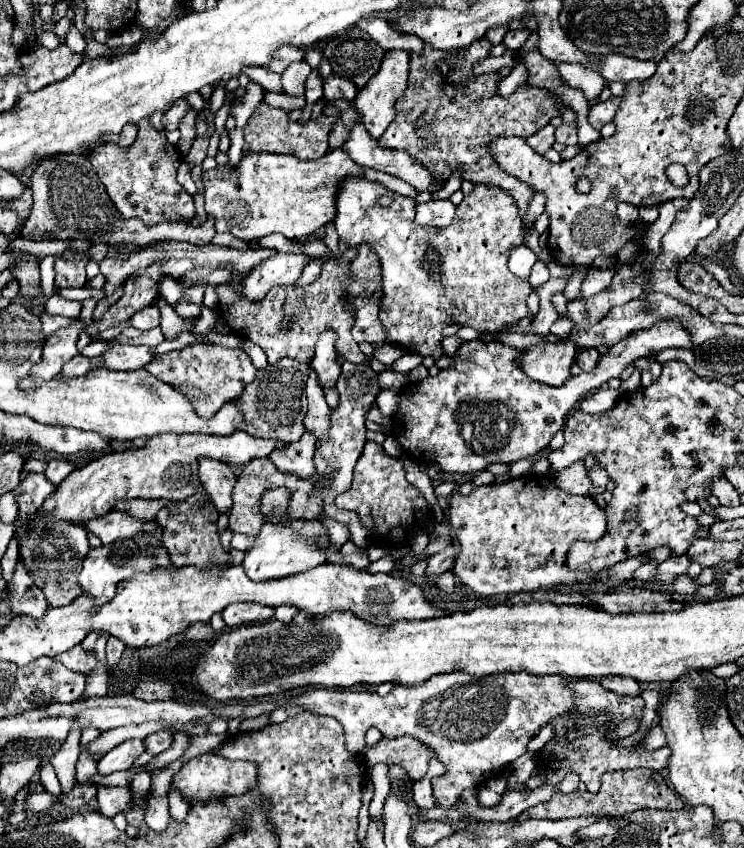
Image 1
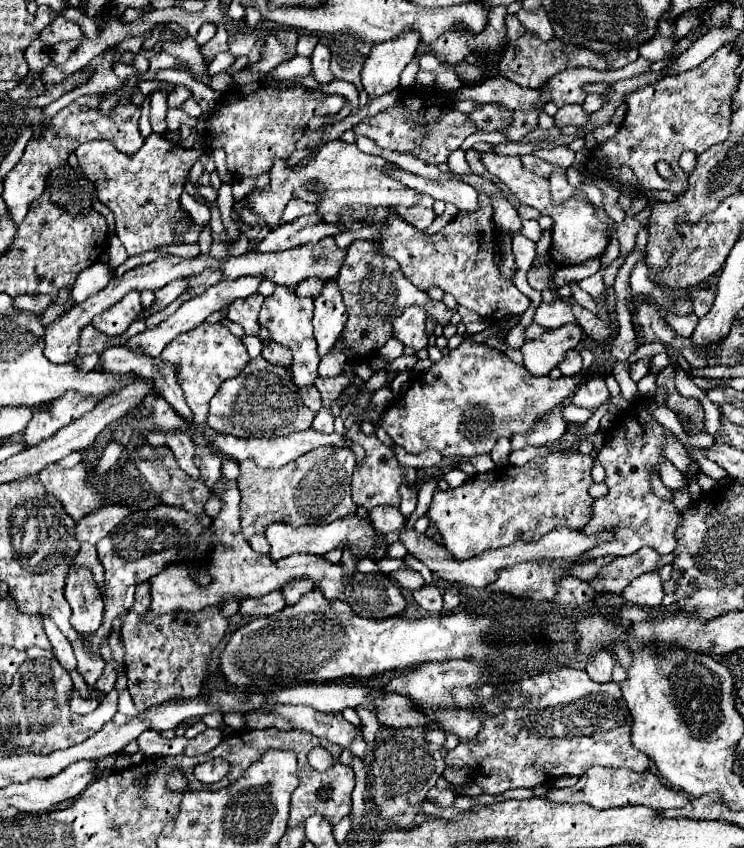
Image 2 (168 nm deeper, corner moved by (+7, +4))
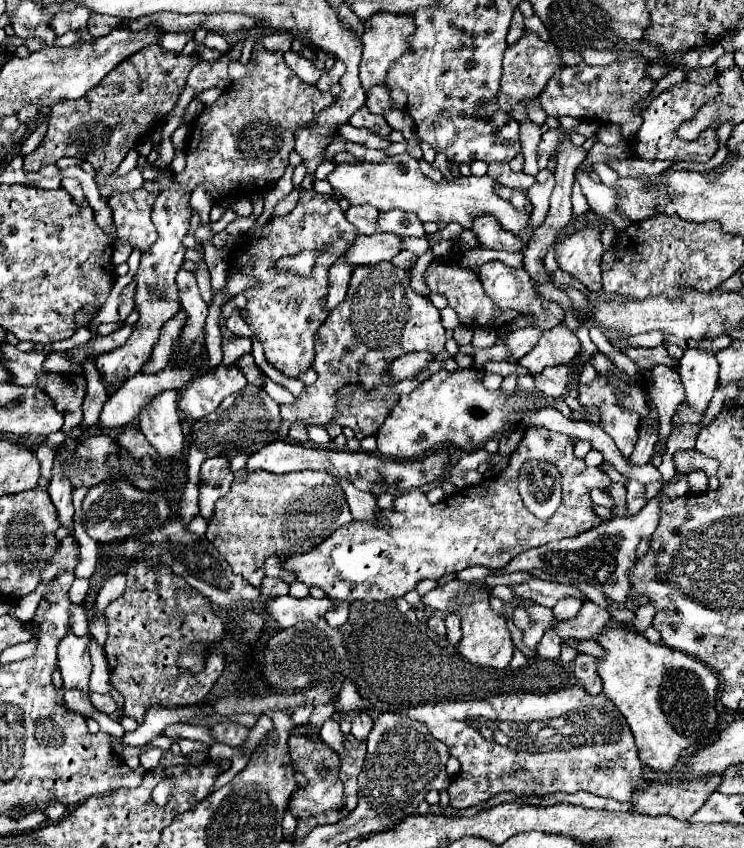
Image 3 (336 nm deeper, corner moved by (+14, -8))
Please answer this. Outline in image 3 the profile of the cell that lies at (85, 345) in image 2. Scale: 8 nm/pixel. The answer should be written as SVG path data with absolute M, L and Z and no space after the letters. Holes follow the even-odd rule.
M49 353L47 359L43 361L43 371L45 373L65 373L69 371L73 361L65 353Z

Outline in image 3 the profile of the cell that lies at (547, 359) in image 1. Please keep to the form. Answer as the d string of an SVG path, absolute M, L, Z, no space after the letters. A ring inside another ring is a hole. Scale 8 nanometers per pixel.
M557 325L541 335L541 341L519 361L531 373L541 373L551 365L567 365L577 353L581 345L577 335L565 325Z

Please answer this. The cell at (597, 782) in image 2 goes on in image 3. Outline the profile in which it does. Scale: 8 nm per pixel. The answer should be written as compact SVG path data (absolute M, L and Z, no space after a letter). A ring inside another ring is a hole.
M707 775L693 781L651 785L649 789L633 791L631 803L635 813L643 815L671 815L675 819L689 819L721 785L721 775Z

